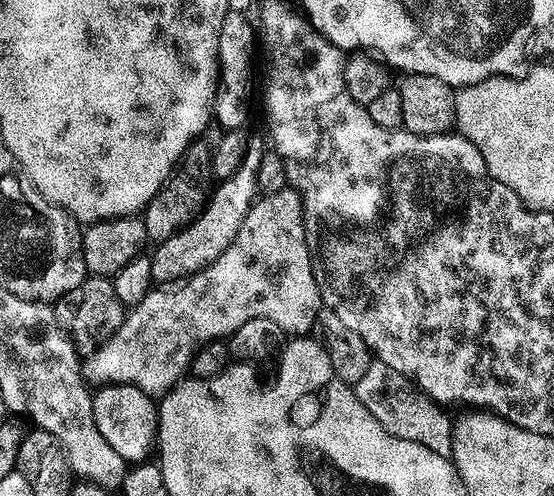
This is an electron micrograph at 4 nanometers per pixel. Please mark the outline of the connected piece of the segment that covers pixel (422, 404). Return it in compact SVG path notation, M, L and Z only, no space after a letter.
M374 360L370 368L366 368L362 380L354 384L354 389L366 412L370 412L370 416L374 416L374 420L378 420L388 434L402 440L414 440L414 444L422 444L430 448L430 452L438 452L438 456L451 458L453 419L448 418L449 411L442 408L439 402L422 393L412 379L402 376L402 372L394 372L390 364Z

